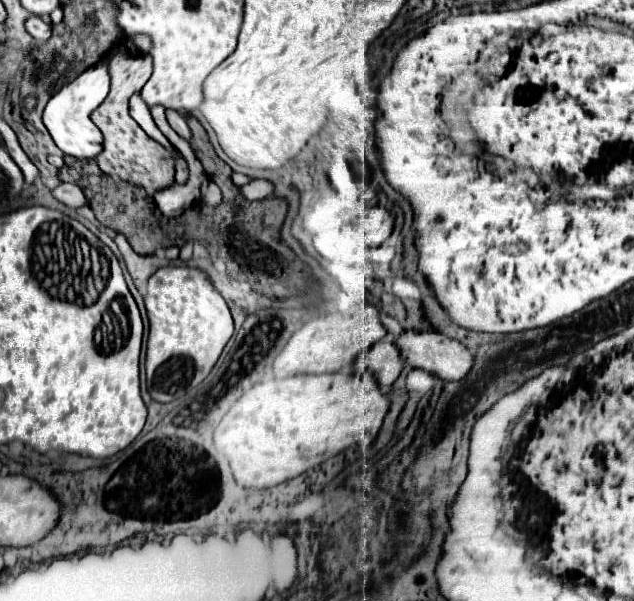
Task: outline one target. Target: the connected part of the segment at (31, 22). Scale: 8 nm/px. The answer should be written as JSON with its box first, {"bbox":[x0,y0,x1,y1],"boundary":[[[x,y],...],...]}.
{"bbox":[26,16,50,42],"boundary":[[[30,16],[26,20],[26,30],[30,32],[30,36],[36,40],[36,42],[46,42],[48,36],[50,36],[50,24],[42,22],[38,16]]]}

